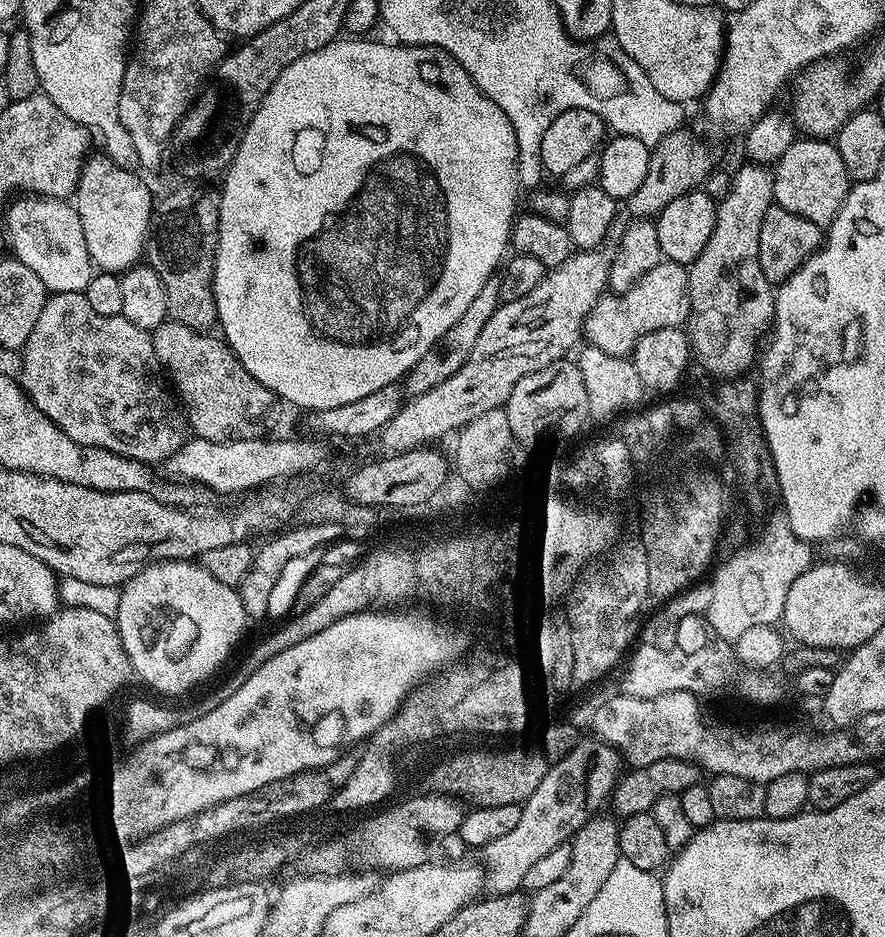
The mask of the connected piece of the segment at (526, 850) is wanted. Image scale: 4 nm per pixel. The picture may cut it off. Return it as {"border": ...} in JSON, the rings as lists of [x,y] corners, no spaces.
{"border":[[[599,738],[581,739],[580,743],[570,753],[566,754],[557,764],[552,765],[552,769],[538,782],[538,790],[530,794],[530,798],[522,805],[522,818],[518,821],[518,826],[510,830],[510,834],[505,834],[503,838],[497,838],[495,842],[490,842],[482,849],[482,867],[486,873],[486,888],[489,893],[503,894],[505,892],[515,892],[520,888],[522,877],[526,874],[526,869],[538,858],[543,858],[554,846],[562,846],[569,843],[576,831],[591,818],[601,811],[600,803],[607,801],[611,797],[612,789],[616,787],[622,775],[622,757],[616,749],[611,748]]]}

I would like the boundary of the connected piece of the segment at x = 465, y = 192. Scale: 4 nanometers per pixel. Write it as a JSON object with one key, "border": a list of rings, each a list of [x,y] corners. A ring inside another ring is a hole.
{"border":[[[337,38],[331,44],[322,46],[322,50],[314,50],[314,54],[306,54],[298,58],[298,62],[290,62],[286,70],[270,86],[266,98],[258,106],[246,134],[242,138],[242,146],[238,146],[238,154],[233,158],[227,172],[223,173],[222,187],[220,188],[220,240],[216,243],[216,265],[214,266],[214,278],[212,279],[212,296],[216,299],[216,318],[218,328],[221,328],[223,339],[234,350],[238,362],[262,382],[274,395],[279,396],[285,405],[293,404],[296,408],[304,408],[308,412],[321,412],[330,410],[334,406],[346,406],[346,402],[358,402],[358,398],[366,398],[366,394],[374,394],[374,390],[382,390],[386,386],[403,381],[412,367],[419,362],[446,330],[466,314],[466,306],[474,299],[478,290],[486,286],[486,282],[501,267],[505,259],[504,251],[509,251],[510,237],[512,235],[512,222],[517,215],[516,192],[521,191],[520,183],[516,177],[516,163],[518,162],[518,146],[514,138],[514,126],[510,126],[510,118],[502,114],[498,106],[470,78],[462,66],[450,54],[446,54],[441,48],[423,48],[413,44],[379,44],[376,38]]]}

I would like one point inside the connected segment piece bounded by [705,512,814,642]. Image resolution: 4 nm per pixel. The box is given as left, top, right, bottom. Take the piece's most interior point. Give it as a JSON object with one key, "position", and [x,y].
{"position":[750,589]}

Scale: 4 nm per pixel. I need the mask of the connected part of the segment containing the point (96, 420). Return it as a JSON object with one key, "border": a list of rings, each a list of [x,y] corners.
{"border":[[[53,292],[49,295],[46,306],[38,317],[38,323],[34,325],[34,334],[30,334],[30,338],[24,343],[22,355],[24,355],[24,365],[21,366],[20,372],[18,371],[20,387],[34,402],[34,406],[38,406],[38,410],[42,410],[42,414],[46,414],[50,422],[54,422],[70,438],[74,438],[74,442],[82,446],[94,446],[102,450],[117,452],[123,456],[129,456],[131,460],[140,460],[146,465],[156,466],[169,460],[190,439],[187,415],[162,371],[160,359],[154,354],[151,335],[138,326],[134,326],[134,322],[130,322],[124,316],[97,314],[90,307],[90,302],[86,302],[83,292]]]}

